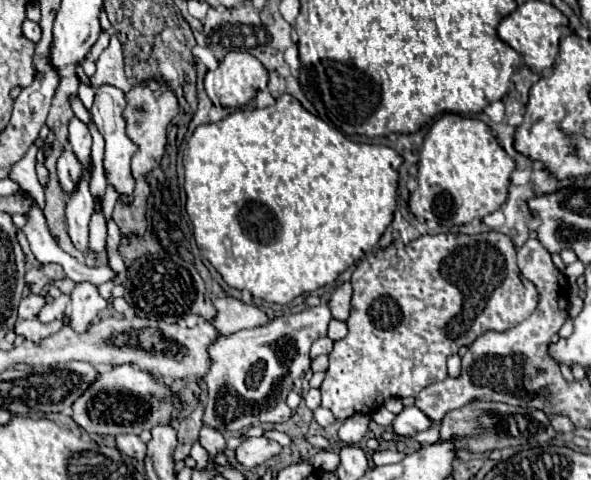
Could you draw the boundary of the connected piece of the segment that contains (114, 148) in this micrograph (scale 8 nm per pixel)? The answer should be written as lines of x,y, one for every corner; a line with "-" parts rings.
103,86
95,90
95,104
91,108
91,118
99,130
99,134
105,138
105,156
103,156
103,168
105,168
105,176
109,186
113,186
117,190
117,194
123,198
125,204
133,202
133,190
135,190
135,178
131,176
131,158
137,152
137,146
129,140
129,136
125,134
125,118
123,118
123,110
125,110
127,102
125,102
125,94
115,88
115,86

